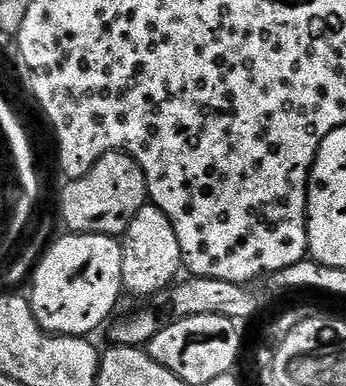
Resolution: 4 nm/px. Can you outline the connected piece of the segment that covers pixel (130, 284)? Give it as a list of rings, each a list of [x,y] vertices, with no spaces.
[[[149,202],[142,210],[138,210],[138,214],[134,214],[130,226],[124,231],[122,243],[122,282],[125,293],[133,292],[136,296],[152,296],[160,291],[163,293],[181,275],[178,234],[174,234],[170,218],[166,218],[166,214],[162,214],[155,204]]]

